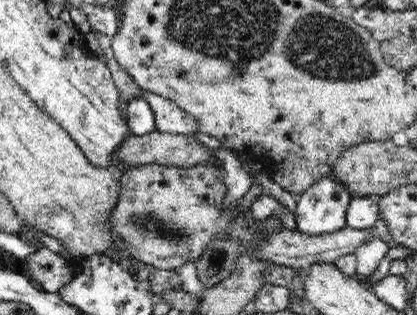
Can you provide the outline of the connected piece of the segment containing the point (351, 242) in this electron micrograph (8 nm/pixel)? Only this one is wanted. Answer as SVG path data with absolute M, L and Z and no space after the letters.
M349 226L339 232L326 235L310 235L283 229L278 235L273 235L269 242L260 246L260 256L272 260L273 263L289 266L293 269L301 268L301 266L311 264L315 260L336 261L343 254L353 254L361 242L369 240L372 235L375 235L373 230L357 230Z

